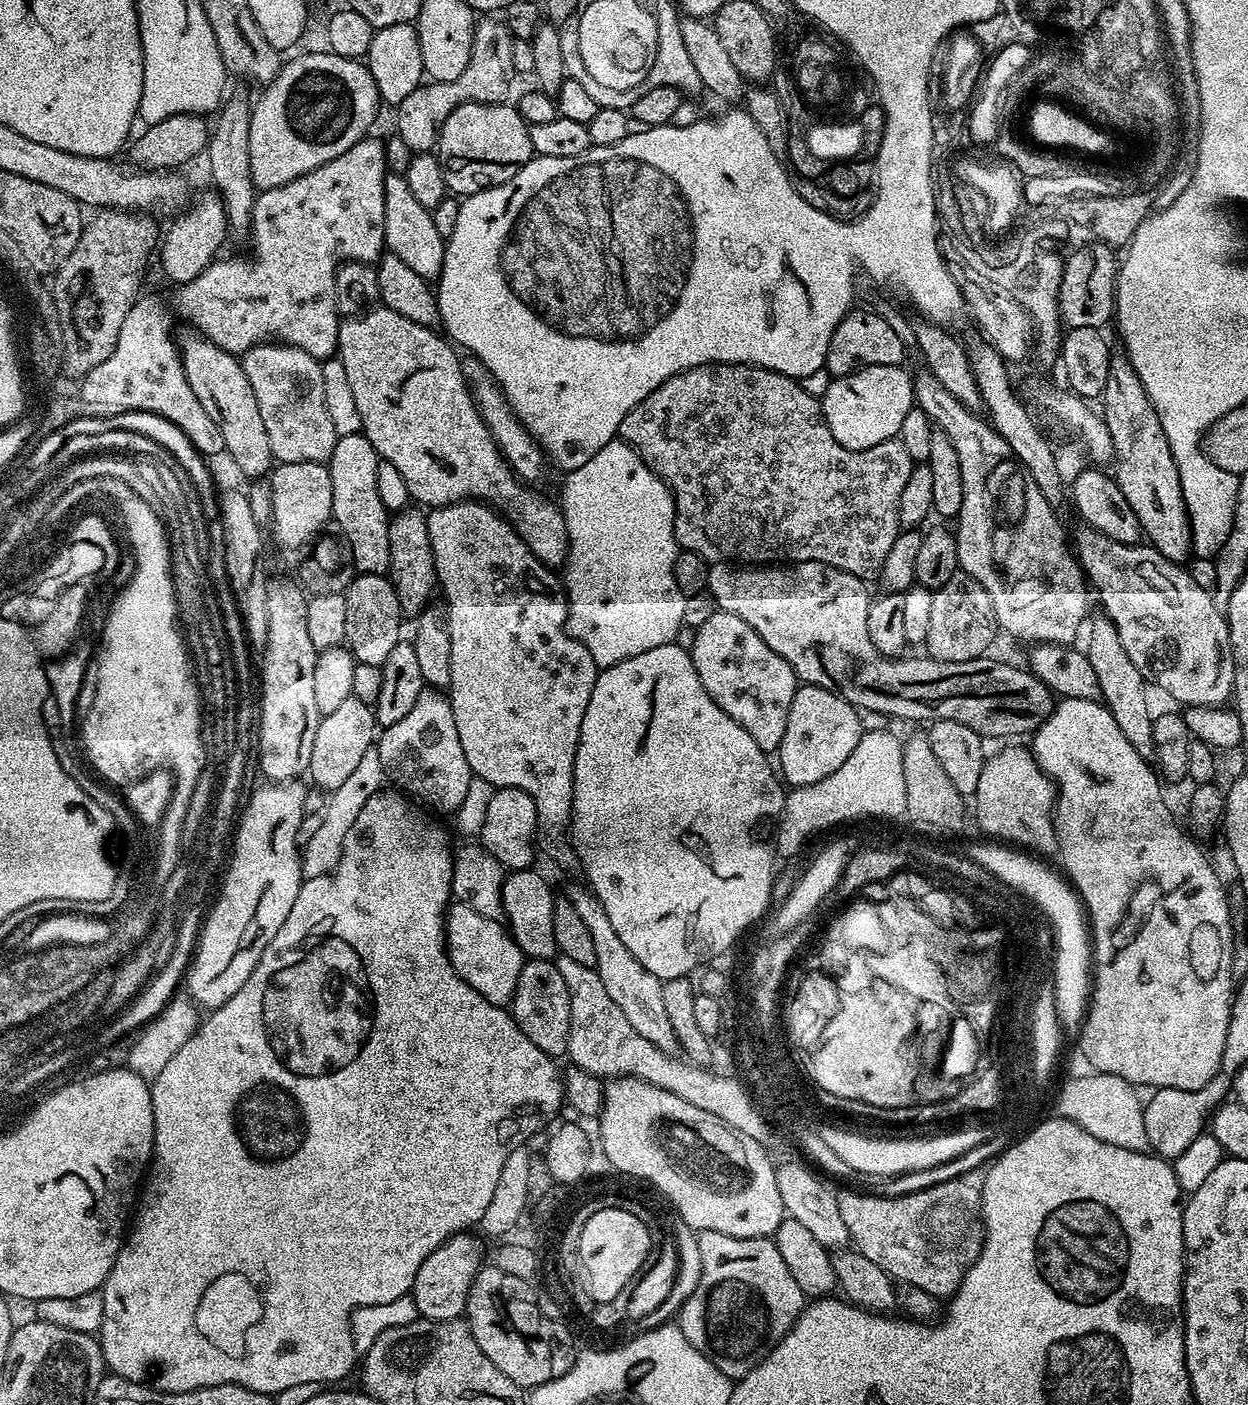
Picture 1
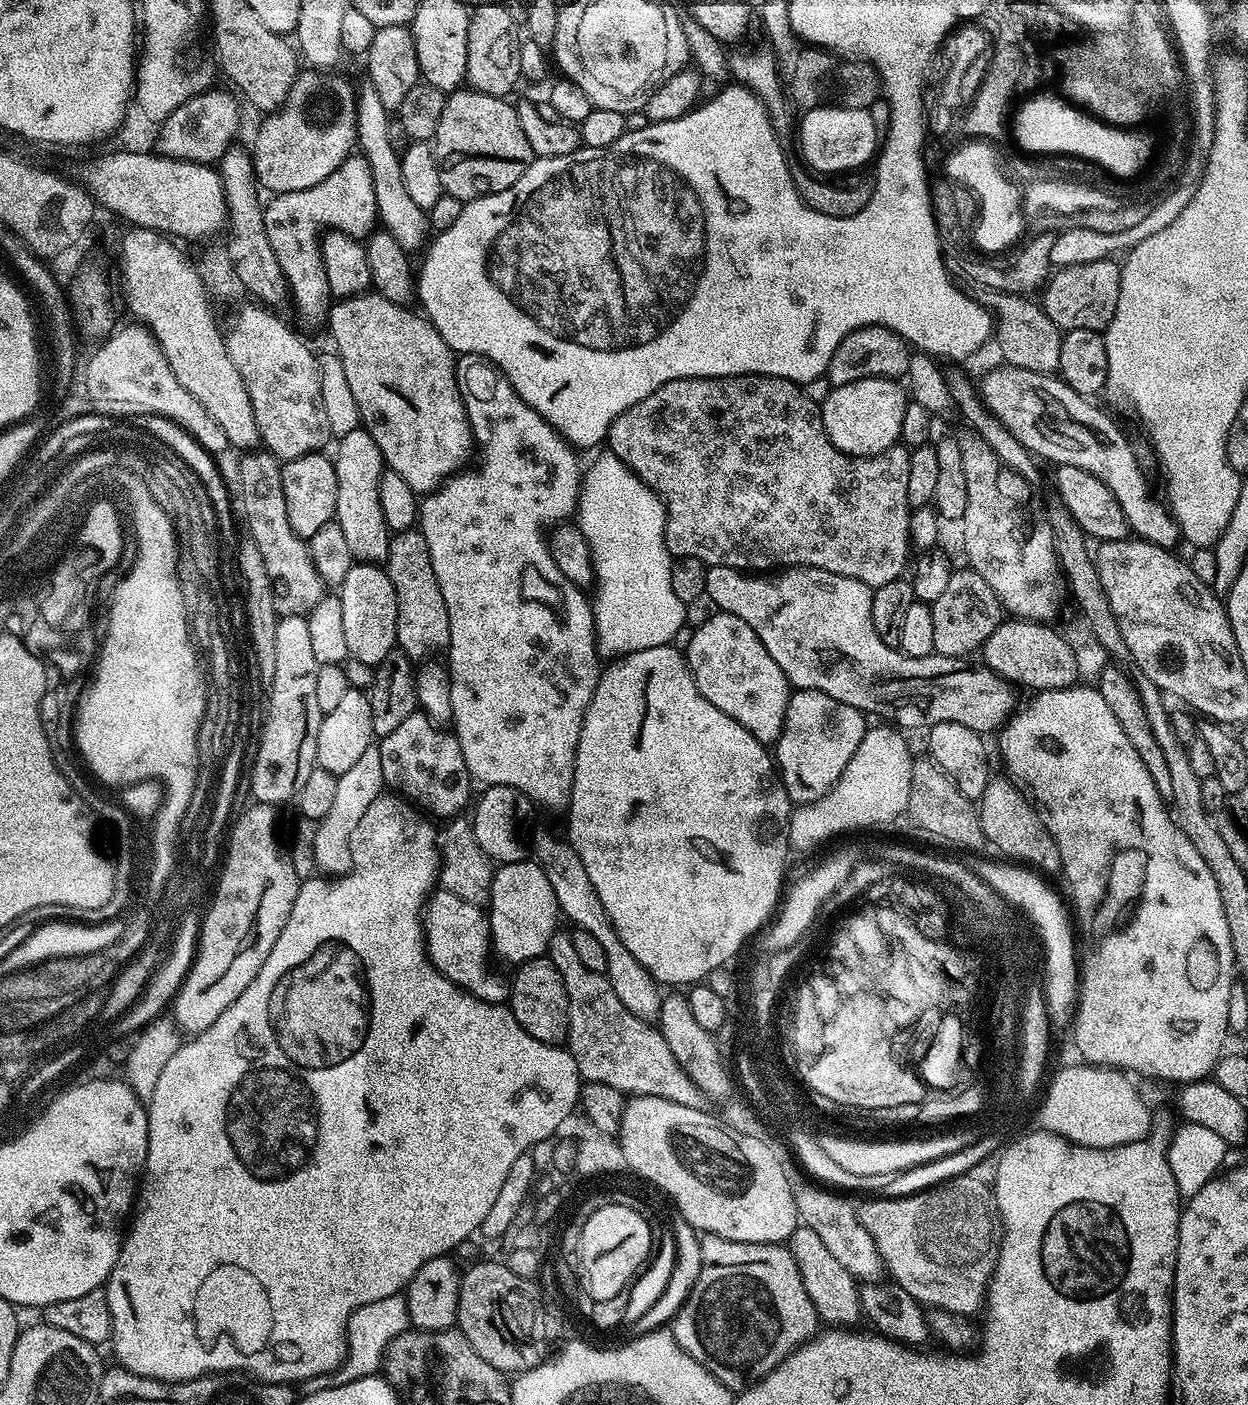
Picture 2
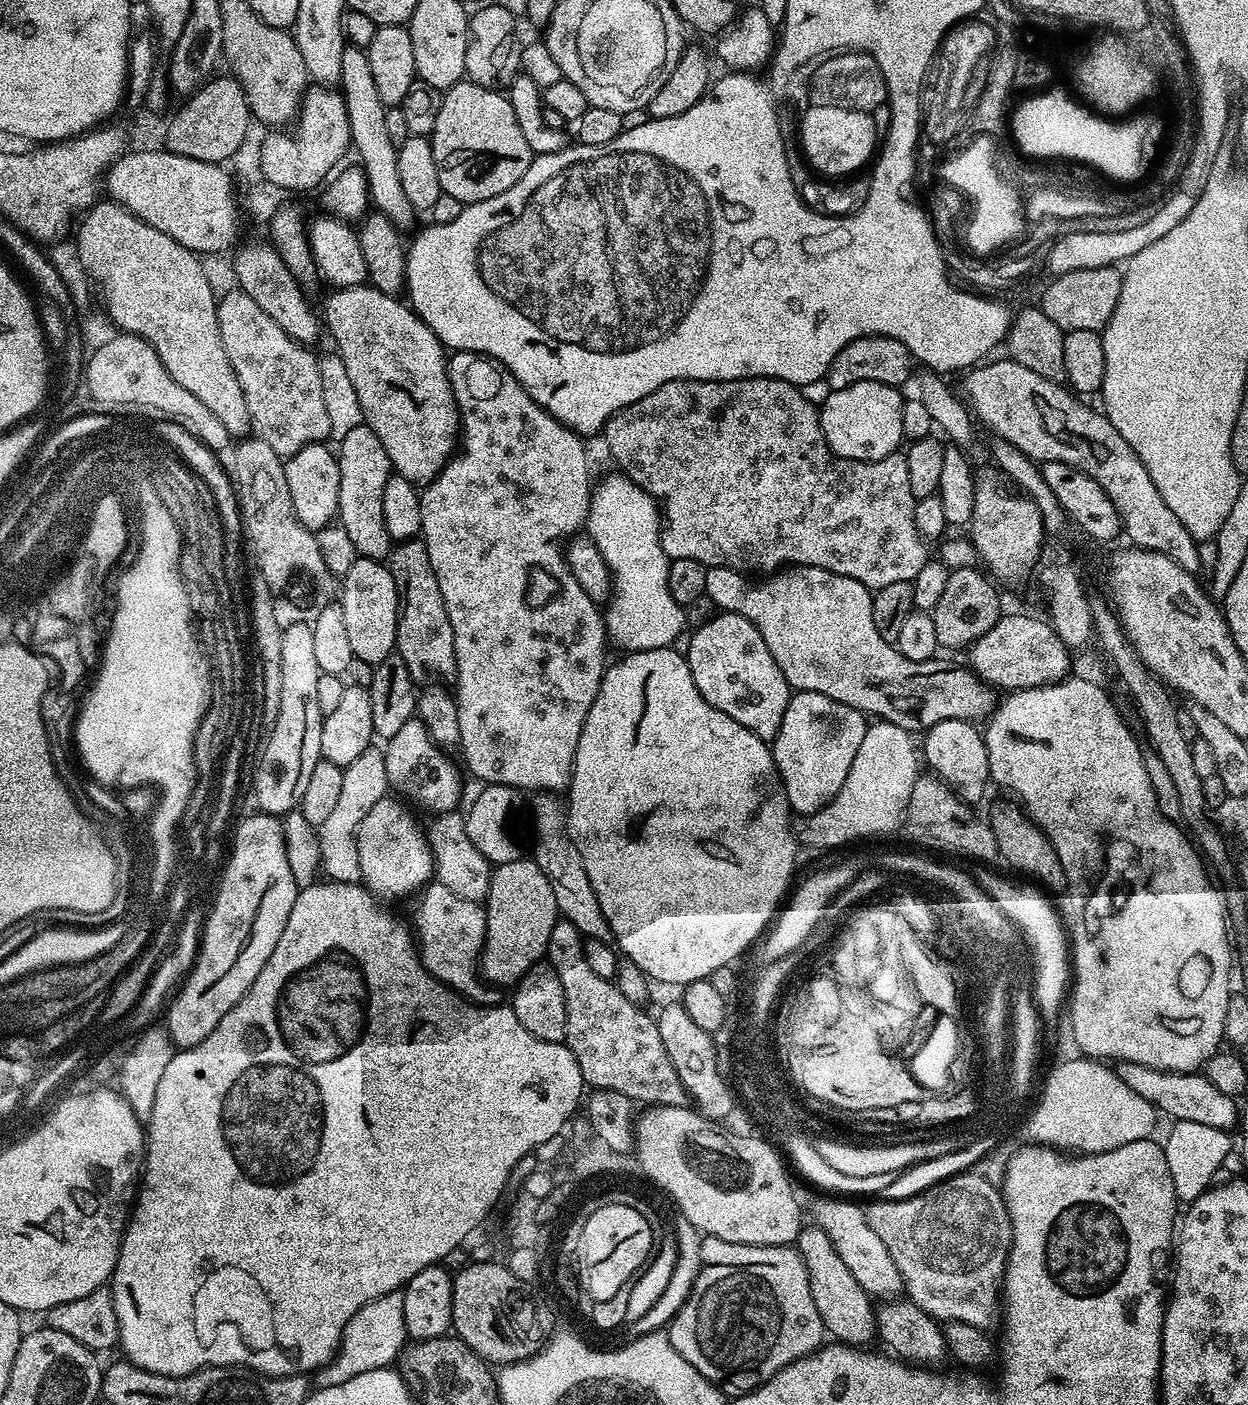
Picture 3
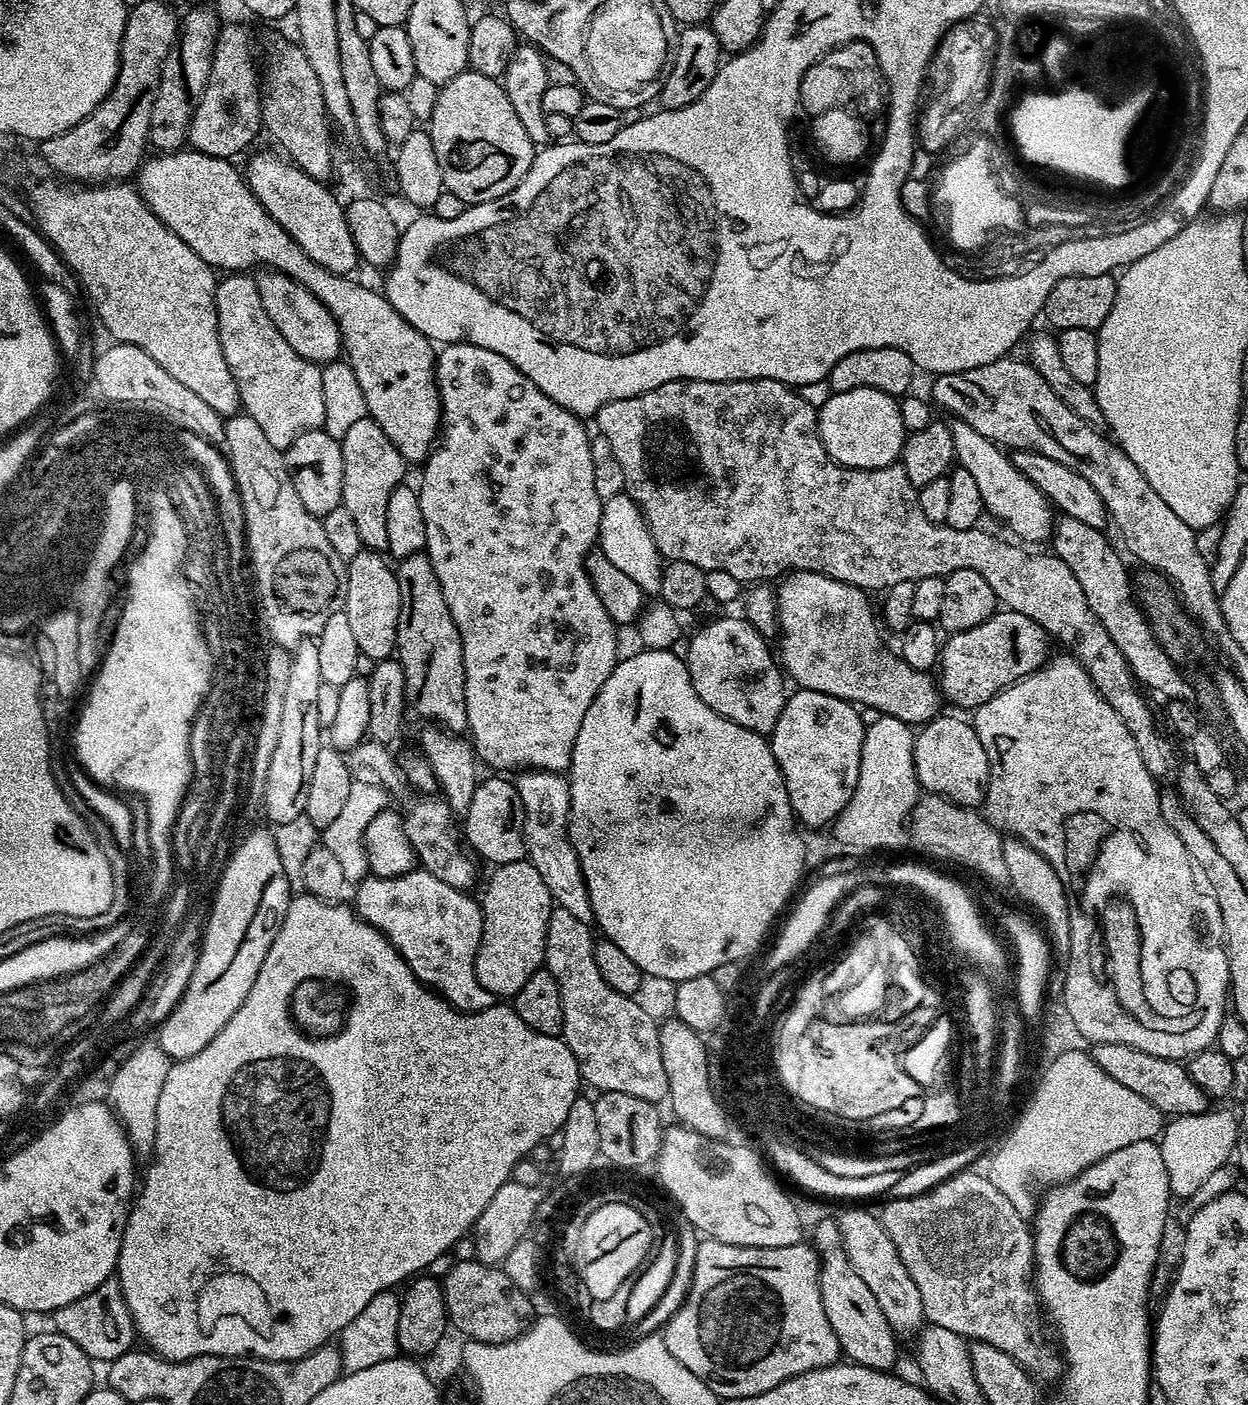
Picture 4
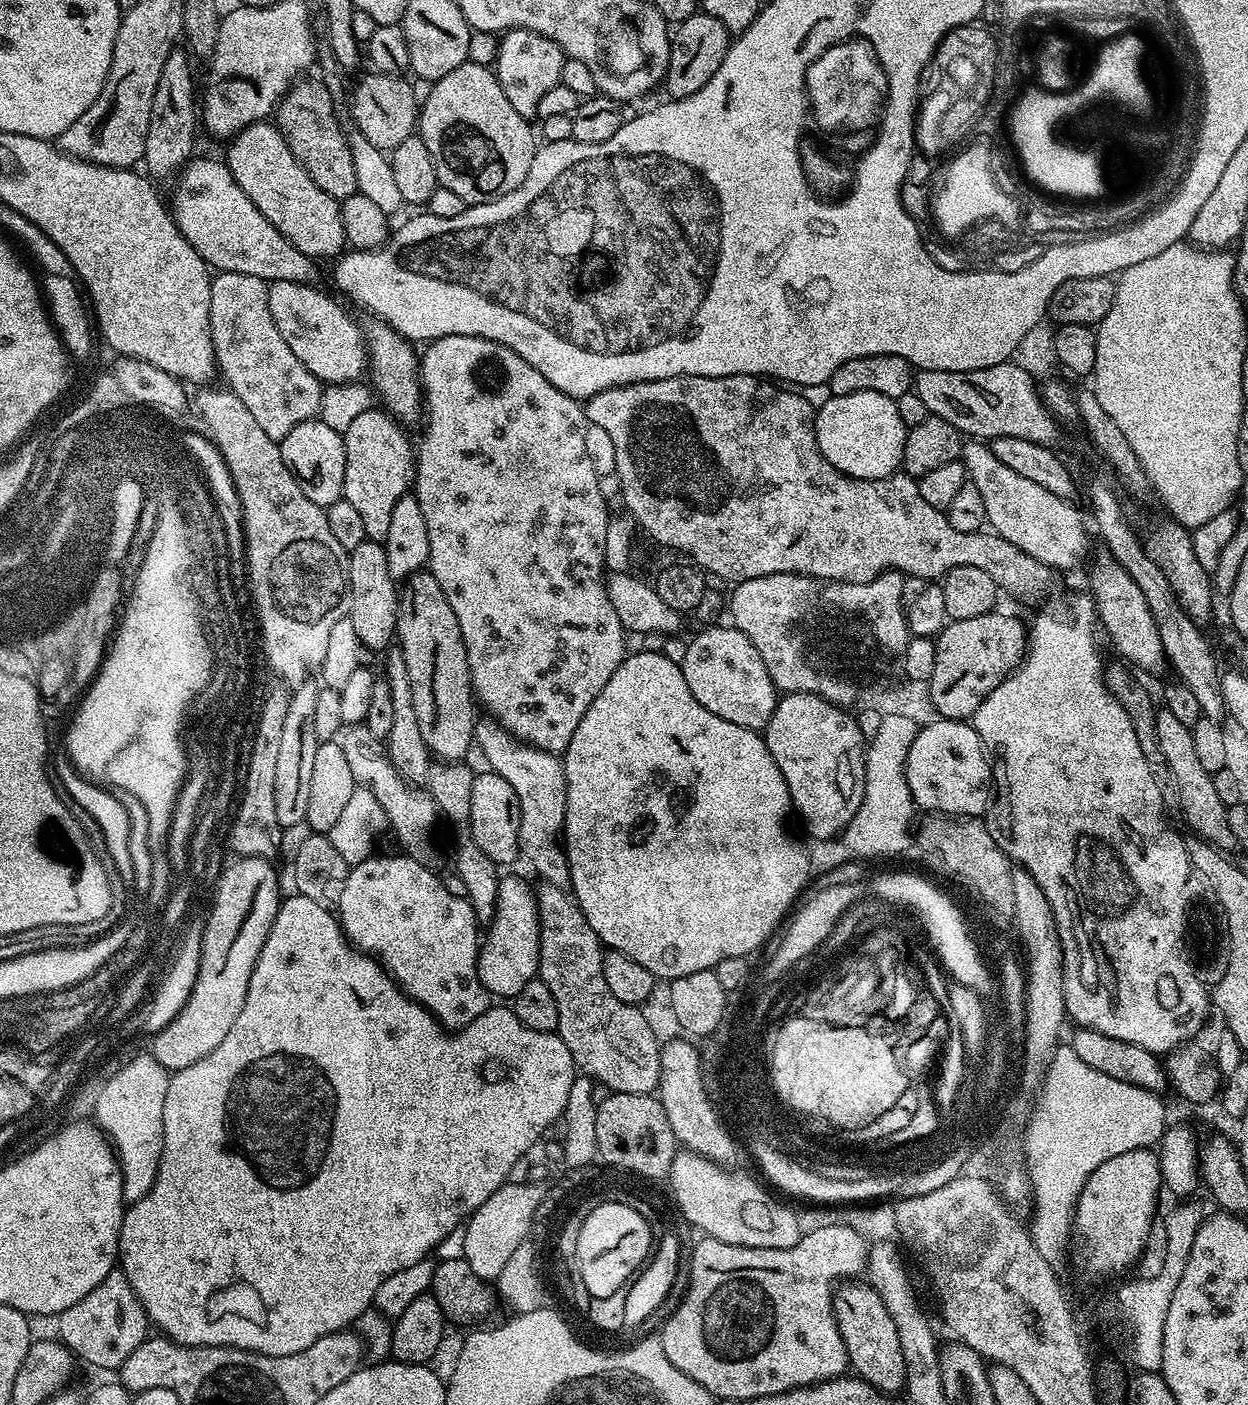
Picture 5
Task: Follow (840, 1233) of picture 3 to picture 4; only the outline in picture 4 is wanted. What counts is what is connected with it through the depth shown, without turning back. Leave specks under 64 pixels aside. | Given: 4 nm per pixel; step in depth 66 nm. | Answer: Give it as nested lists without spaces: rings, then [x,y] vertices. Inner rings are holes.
[[[848,1208],[838,1216],[838,1223],[846,1254],[862,1282],[866,1282],[866,1287],[874,1294],[878,1306],[882,1306],[882,1314],[886,1314],[886,1322],[890,1322],[893,1333],[915,1333],[925,1323],[922,1294],[918,1294],[914,1278],[910,1278],[906,1266],[902,1266],[902,1258],[898,1258],[898,1250],[894,1242],[890,1242],[890,1234],[886,1234],[879,1215],[864,1208]]]

